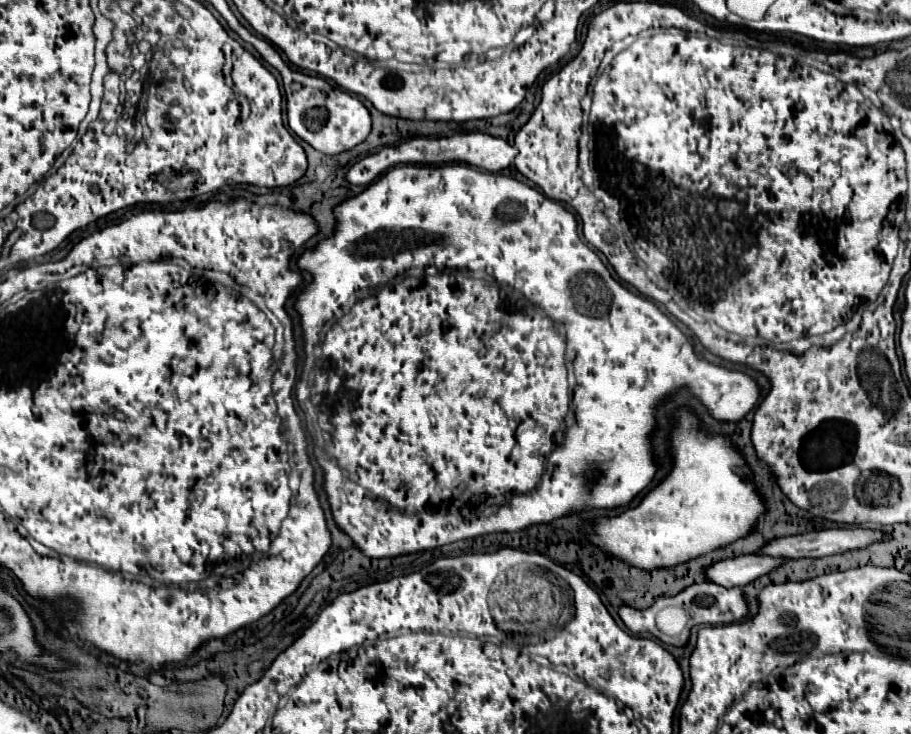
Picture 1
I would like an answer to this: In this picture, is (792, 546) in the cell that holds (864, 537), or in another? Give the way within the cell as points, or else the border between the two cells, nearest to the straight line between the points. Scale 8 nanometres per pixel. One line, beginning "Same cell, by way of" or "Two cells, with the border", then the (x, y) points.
Same cell, by way of (828, 539)

